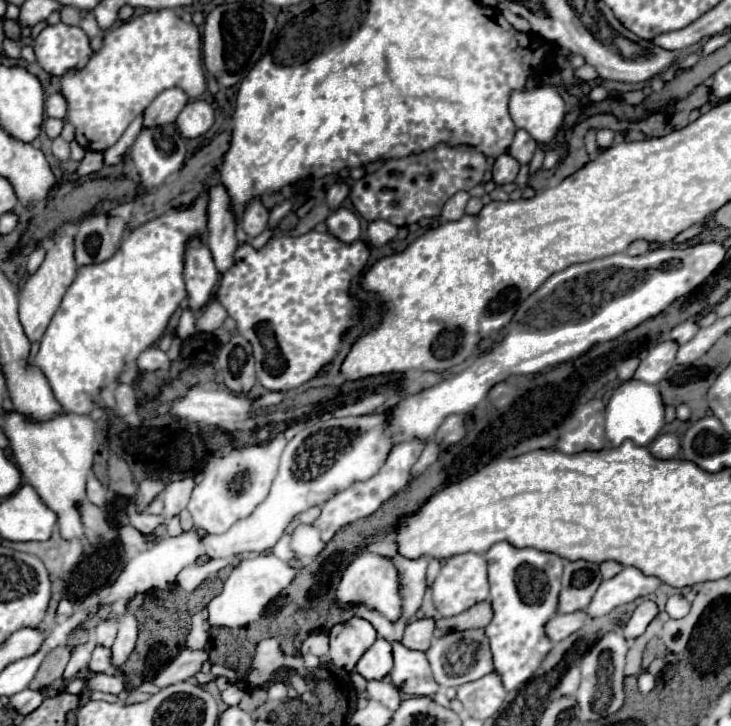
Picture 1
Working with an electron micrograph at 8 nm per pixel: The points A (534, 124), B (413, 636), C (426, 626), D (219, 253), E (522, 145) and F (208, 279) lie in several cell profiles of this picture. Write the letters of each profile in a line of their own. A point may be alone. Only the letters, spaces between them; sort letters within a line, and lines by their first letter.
A
B C
D
E
F

